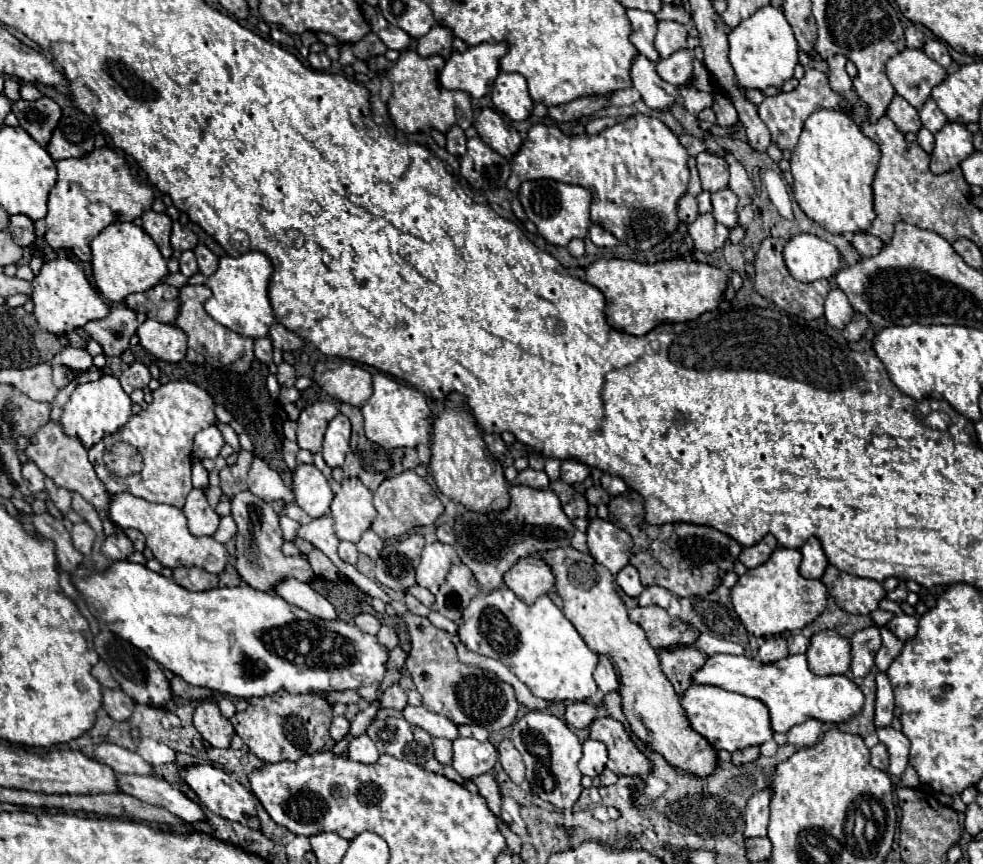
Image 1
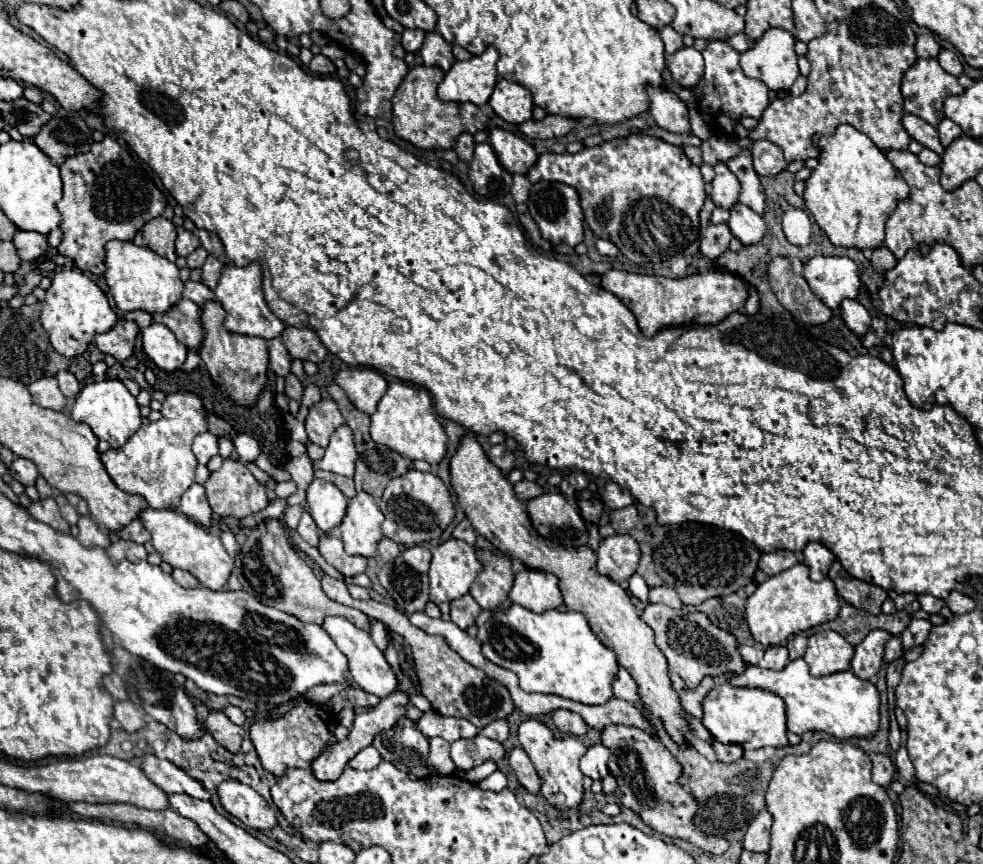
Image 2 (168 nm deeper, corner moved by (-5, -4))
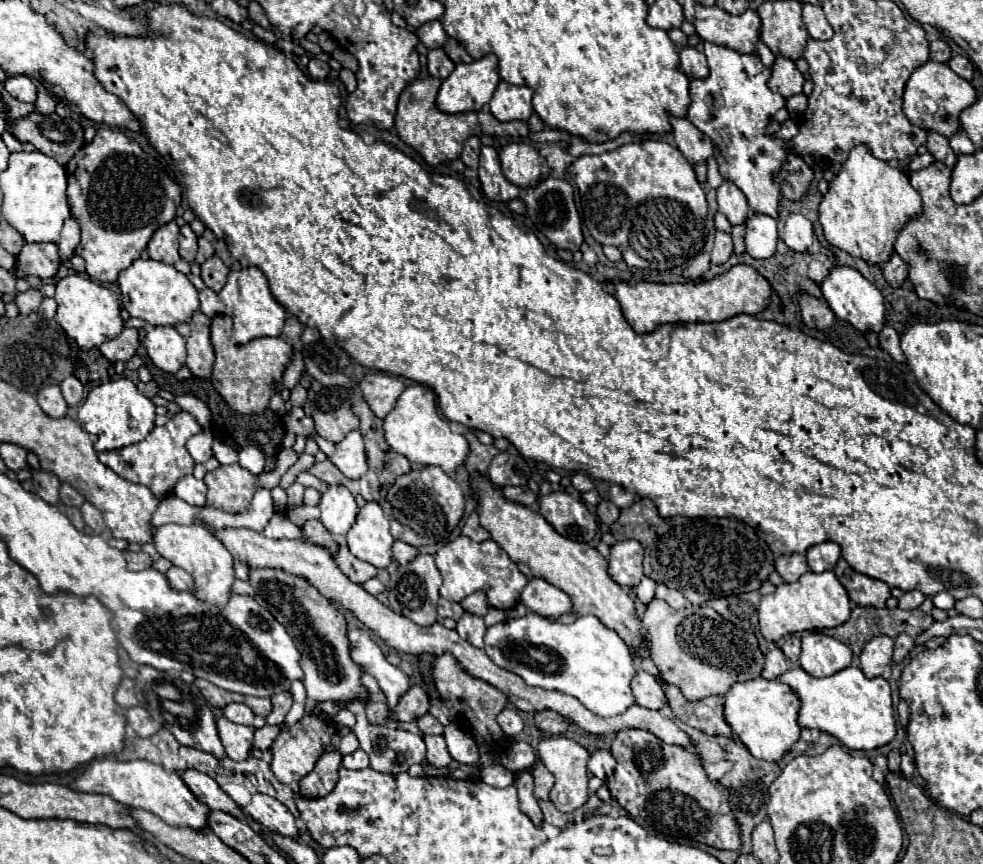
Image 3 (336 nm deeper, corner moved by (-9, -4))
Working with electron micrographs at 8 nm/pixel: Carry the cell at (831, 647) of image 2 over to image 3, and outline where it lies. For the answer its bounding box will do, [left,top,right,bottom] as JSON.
[800,632,852,676]

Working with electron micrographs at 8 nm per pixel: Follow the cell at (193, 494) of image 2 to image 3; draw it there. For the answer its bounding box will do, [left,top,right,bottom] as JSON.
[174,476,206,506]

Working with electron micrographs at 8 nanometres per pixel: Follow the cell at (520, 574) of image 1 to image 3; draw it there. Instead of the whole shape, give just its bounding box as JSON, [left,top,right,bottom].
[522,578,572,618]

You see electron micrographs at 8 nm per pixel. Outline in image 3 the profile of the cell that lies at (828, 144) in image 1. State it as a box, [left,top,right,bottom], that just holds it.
[820,146,922,264]

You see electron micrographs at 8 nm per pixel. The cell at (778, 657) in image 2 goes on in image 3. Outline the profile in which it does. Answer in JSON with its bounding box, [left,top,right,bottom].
[762,648,798,680]

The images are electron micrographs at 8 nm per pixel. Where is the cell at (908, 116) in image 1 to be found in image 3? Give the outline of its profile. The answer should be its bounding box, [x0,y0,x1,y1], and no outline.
[926,132,958,168]

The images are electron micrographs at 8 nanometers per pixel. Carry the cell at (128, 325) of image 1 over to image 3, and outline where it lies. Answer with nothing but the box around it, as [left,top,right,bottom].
[100,328,138,362]

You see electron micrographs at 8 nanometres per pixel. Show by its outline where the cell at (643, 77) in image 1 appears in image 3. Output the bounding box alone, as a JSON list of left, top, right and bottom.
[670,116,714,164]

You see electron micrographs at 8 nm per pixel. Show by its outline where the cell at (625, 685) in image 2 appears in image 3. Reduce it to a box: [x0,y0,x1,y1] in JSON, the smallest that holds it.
[632,670,666,710]

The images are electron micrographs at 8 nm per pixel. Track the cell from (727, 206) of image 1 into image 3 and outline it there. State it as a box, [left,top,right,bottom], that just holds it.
[746,212,778,258]

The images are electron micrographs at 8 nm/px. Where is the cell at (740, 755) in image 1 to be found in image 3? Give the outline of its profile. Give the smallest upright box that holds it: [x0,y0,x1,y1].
[662,684,732,736]

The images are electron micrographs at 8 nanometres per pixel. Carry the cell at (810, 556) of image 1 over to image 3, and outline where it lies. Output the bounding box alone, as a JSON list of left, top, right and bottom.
[806,542,840,572]

